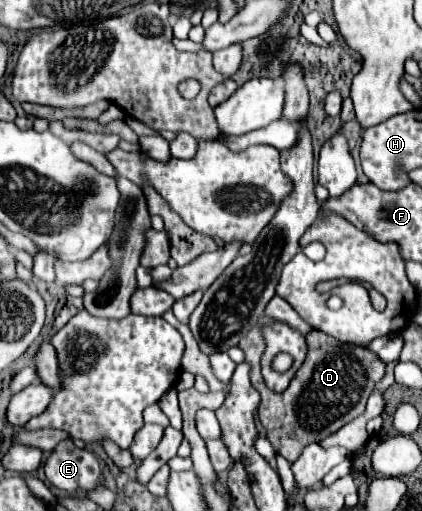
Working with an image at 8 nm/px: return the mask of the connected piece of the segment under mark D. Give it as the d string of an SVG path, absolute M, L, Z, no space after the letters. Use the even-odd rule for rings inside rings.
M261 316L261 320L241 338L239 348L245 352L245 360L249 360L253 372L251 382L261 394L261 406L259 406L259 420L267 428L267 436L285 460L293 462L301 452L315 442L321 442L347 422L351 422L357 414L365 410L365 402L369 398L369 392L373 390L375 382L383 378L385 374L385 362L367 346L353 346L353 344L341 344L339 340L333 340L333 336L311 330L305 336L307 340L307 358L297 370L295 378L291 380L289 388L285 392L273 392L267 388L263 376L261 376L261 356L265 352L265 338L263 328L269 324L275 324L275 318Z

